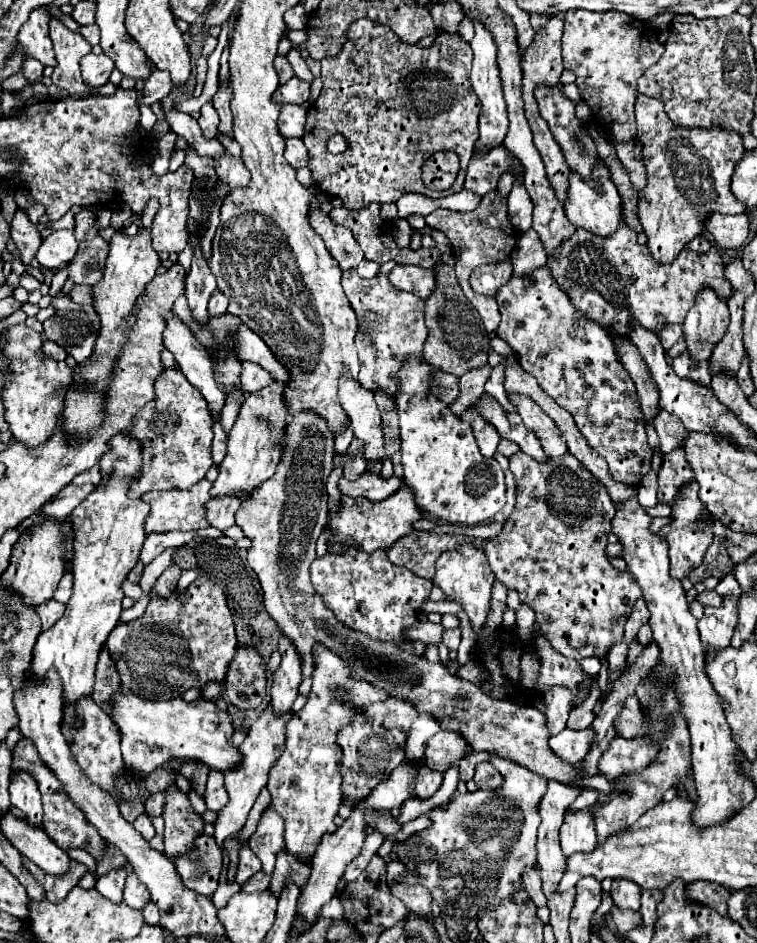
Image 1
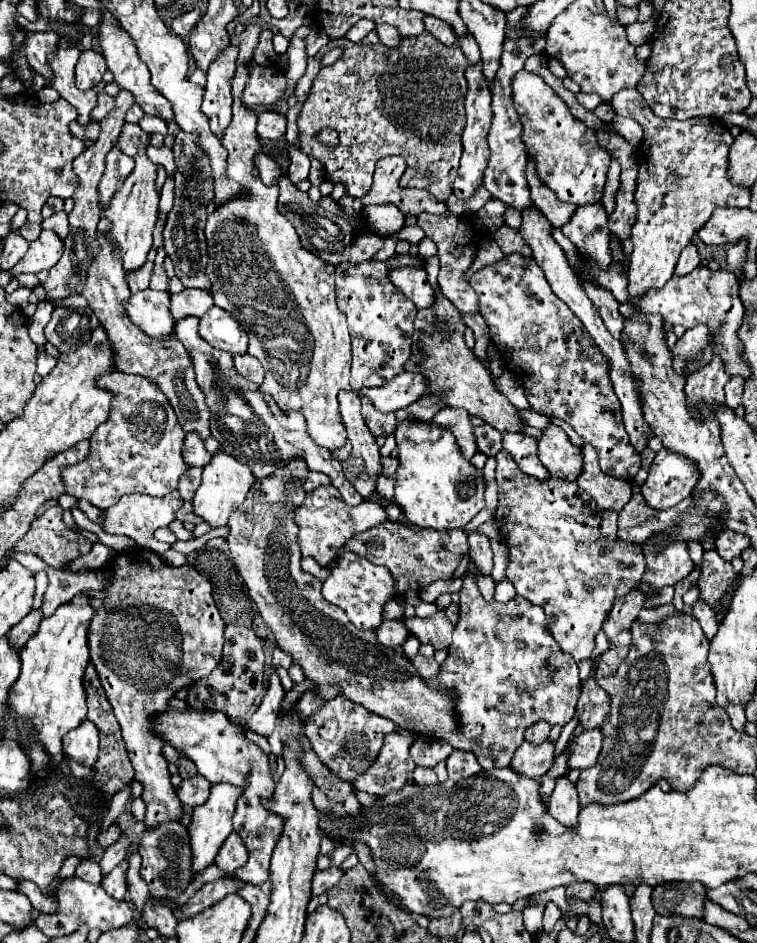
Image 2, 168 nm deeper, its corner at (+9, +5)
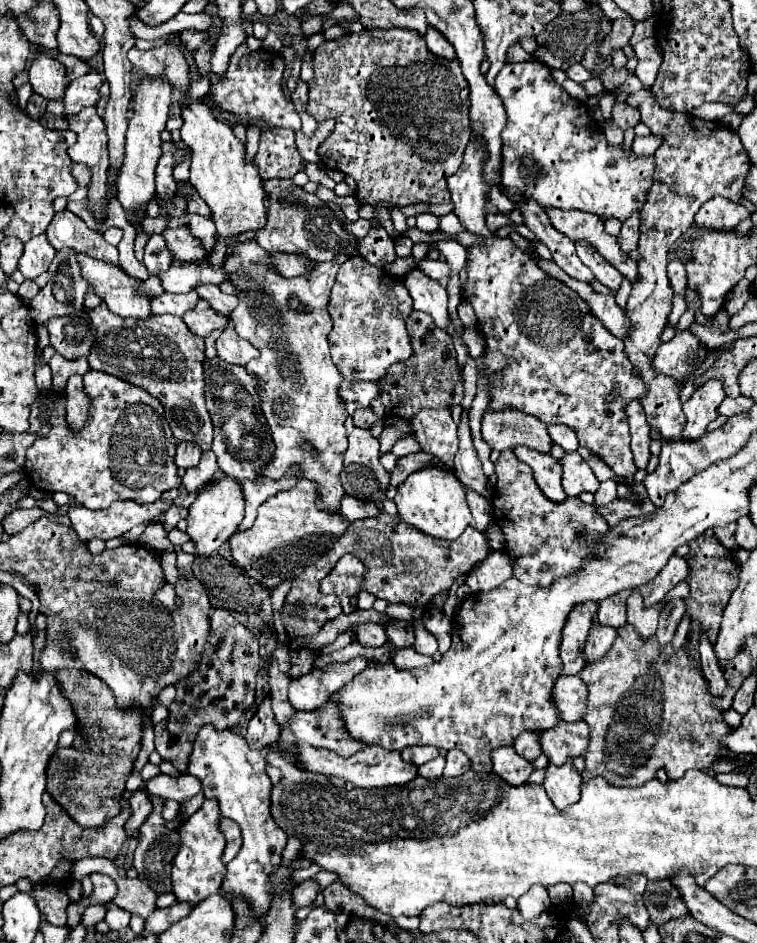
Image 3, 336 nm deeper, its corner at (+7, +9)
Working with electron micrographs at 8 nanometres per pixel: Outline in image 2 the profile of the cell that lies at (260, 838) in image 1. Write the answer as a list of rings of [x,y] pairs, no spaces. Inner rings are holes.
[[[167,709],[163,713],[155,713],[151,719],[151,731],[159,741],[167,741],[177,751],[185,753],[195,765],[197,771],[209,781],[209,783],[233,783],[233,785],[245,785],[245,779],[249,775],[249,783],[243,791],[243,795],[237,801],[237,811],[233,815],[233,829],[241,835],[247,851],[249,861],[245,867],[237,869],[235,877],[241,877],[247,883],[259,885],[269,877],[269,861],[273,847],[277,843],[277,837],[281,835],[281,817],[267,811],[263,807],[263,799],[273,795],[273,777],[269,769],[267,755],[251,743],[243,729],[235,725],[225,713],[221,711],[209,711],[209,709]]]

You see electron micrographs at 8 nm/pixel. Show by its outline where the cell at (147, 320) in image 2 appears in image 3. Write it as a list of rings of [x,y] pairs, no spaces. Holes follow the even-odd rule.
[[[77,253],[77,263],[81,267],[81,277],[89,283],[95,295],[121,317],[149,317],[149,303],[151,297],[139,295],[135,291],[141,281],[129,277],[125,271],[115,269],[113,265],[103,265],[93,257]]]

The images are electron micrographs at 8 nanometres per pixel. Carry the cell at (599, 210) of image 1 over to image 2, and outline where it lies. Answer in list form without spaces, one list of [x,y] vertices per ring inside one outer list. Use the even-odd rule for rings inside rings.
[[[601,201],[593,205],[579,205],[571,215],[569,223],[561,227],[561,231],[573,241],[573,245],[581,253],[593,257],[599,265],[609,265],[611,231],[609,231],[607,211]]]

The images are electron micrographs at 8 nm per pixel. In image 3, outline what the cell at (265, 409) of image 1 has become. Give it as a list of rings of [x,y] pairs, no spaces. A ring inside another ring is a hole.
[[[225,477],[219,483],[203,487],[197,501],[189,507],[187,529],[185,529],[189,539],[195,543],[195,555],[197,557],[209,557],[237,531],[237,527],[241,525],[243,515],[245,515],[243,507],[245,507],[243,495],[241,495],[241,489],[233,477]]]

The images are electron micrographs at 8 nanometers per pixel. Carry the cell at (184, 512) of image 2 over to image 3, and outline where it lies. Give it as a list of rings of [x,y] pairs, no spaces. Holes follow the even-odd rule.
[[[171,507],[165,515],[163,515],[163,527],[167,529],[167,531],[171,531],[171,529],[175,529],[175,525],[181,521],[181,519],[185,519],[187,517],[187,509],[179,509],[179,507]]]

